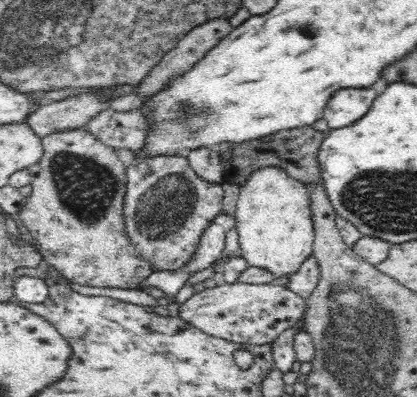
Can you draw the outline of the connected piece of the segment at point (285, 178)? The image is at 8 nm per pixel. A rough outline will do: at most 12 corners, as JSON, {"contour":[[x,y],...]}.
{"contour":[[260,166],[234,215],[249,266],[280,278],[312,257],[306,183]]}

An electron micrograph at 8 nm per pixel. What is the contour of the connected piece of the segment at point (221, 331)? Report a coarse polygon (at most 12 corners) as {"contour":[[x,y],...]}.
{"contour":[[276,283],[194,293],[176,316],[240,344],[275,342],[308,300]]}

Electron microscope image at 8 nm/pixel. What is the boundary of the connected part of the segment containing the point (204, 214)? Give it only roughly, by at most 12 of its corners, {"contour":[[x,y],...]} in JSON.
{"contour":[[186,155],[126,169],[129,239],[154,271],[182,268],[224,189]]}

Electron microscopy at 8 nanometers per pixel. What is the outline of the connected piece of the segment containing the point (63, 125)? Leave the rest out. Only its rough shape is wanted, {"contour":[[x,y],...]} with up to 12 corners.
{"contour":[[135,86],[78,90],[36,110],[28,124],[42,137],[82,129]]}

